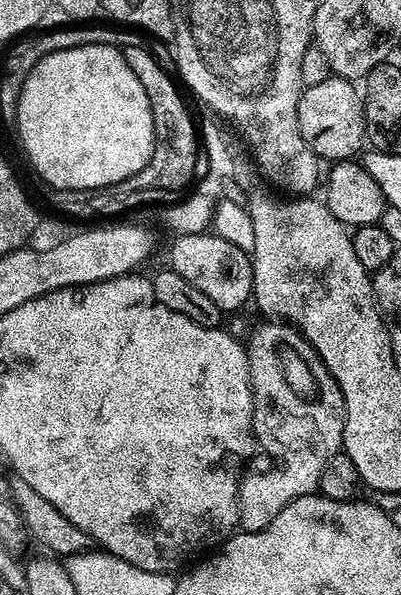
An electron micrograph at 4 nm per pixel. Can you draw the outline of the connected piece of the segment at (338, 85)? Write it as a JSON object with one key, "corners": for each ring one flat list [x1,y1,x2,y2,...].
{"corners":[[334,75,322,83,307,86,301,92,296,110,298,131,316,152,317,158,328,160,328,163,346,161,355,158,355,153,359,154,365,148,364,99,361,90,351,80]]}

